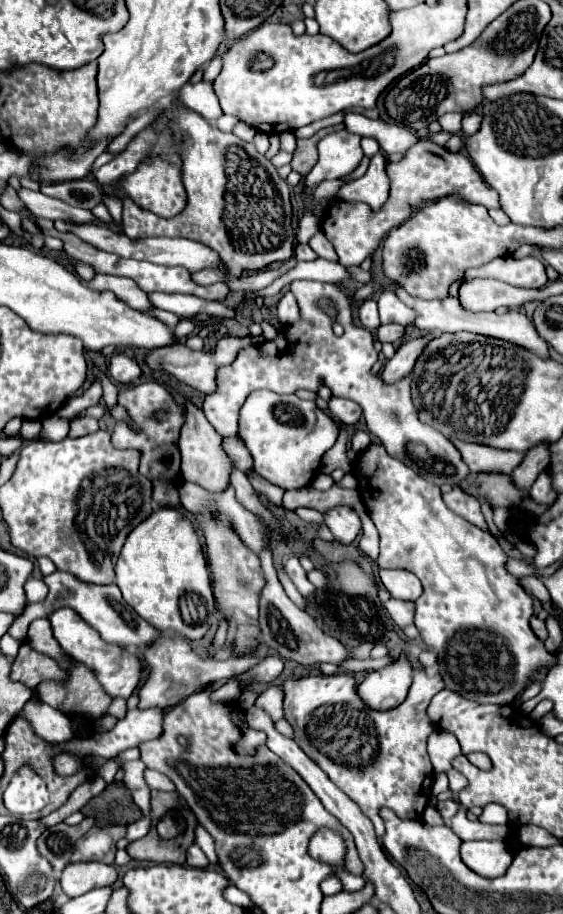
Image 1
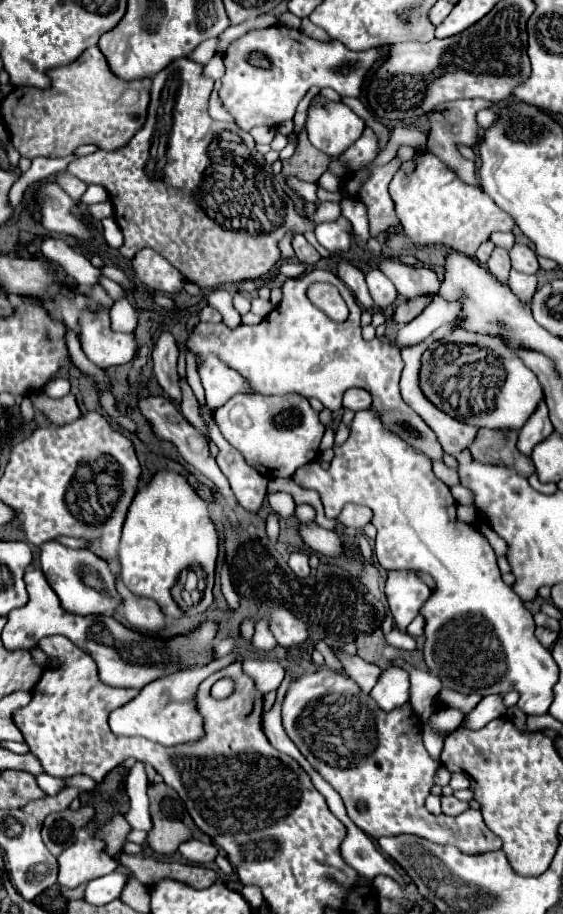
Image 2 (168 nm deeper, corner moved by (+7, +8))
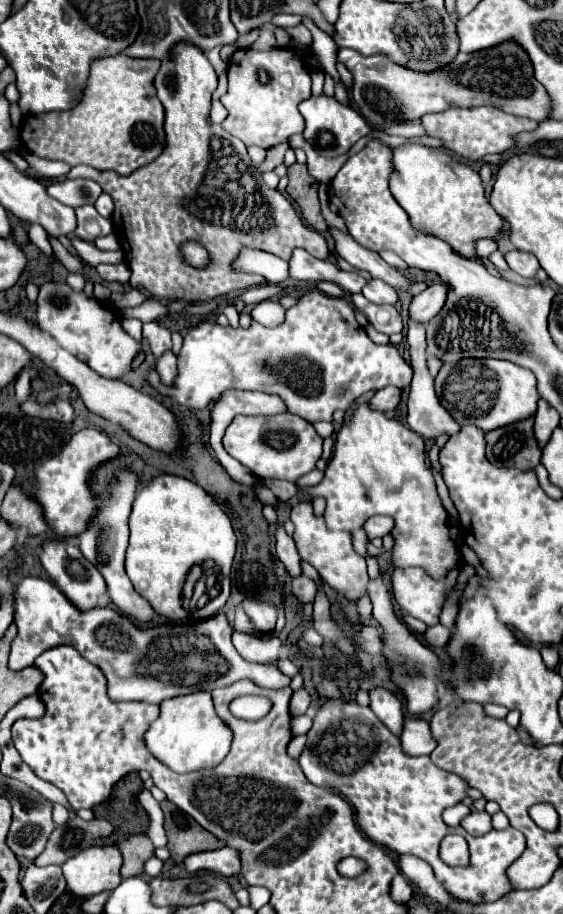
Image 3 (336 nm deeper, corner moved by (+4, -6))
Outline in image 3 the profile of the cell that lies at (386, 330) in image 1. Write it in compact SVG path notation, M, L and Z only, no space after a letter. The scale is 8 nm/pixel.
M430 285L426 291L416 295L408 309L408 319L426 325L446 301L446 285Z

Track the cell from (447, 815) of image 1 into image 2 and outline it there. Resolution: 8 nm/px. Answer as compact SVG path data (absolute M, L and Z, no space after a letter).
M443 797L443 813L445 815L461 815L469 809L467 801L459 801L455 797Z

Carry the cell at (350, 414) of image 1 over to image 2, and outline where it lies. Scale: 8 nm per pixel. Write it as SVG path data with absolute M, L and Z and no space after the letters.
M349 389L343 397L343 407L349 407L353 411L369 409L371 407L371 393L367 393L365 389Z

